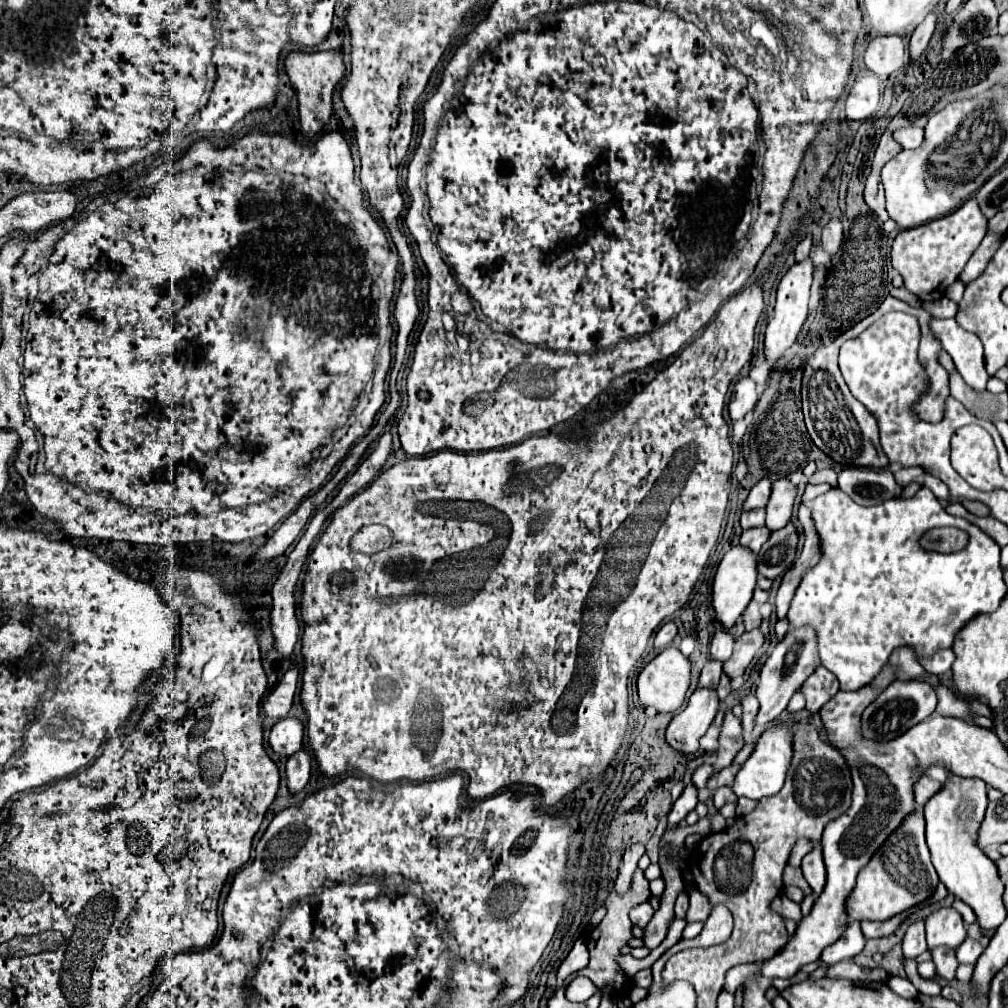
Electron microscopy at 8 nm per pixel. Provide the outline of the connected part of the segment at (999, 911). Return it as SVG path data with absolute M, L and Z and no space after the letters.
M951 776L943 786L943 792L935 794L925 806L927 822L927 846L931 850L931 862L945 884L949 894L971 906L977 916L977 924L983 930L997 930L1007 918L1003 904L1003 882L997 864L977 846L977 834L987 810L987 784L979 778Z

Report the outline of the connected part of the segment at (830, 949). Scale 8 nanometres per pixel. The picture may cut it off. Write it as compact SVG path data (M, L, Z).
M849 922L847 924L847 932L831 946L827 946L821 954L821 960L827 964L827 966L833 966L837 962L843 962L843 960L849 960L853 956L857 956L865 946L865 938L861 934L861 928L859 928L859 922Z

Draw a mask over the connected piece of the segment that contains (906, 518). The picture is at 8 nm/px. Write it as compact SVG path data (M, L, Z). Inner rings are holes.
M831 488L831 492L811 500L809 510L819 536L821 558L805 572L799 588L795 590L787 620L789 628L809 626L815 630L821 666L837 676L841 690L859 690L867 686L899 646L913 648L917 652L917 660L931 658L935 652L951 648L957 632L971 618L977 614L991 614L1003 602L1007 588L1001 578L999 544L991 536L983 534L975 524L947 514L937 496L927 488L917 490L911 498L889 498L869 508L849 502L847 494ZM933 526L955 526L965 530L969 534L967 548L949 554L921 550L919 538Z

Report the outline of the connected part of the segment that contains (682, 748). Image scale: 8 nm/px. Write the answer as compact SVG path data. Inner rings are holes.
M697 688L689 698L687 708L675 714L673 720L669 722L667 732L665 732L667 744L673 750L679 750L683 754L697 752L699 738L711 726L717 714L717 706L719 706L719 700L717 700L715 690Z

